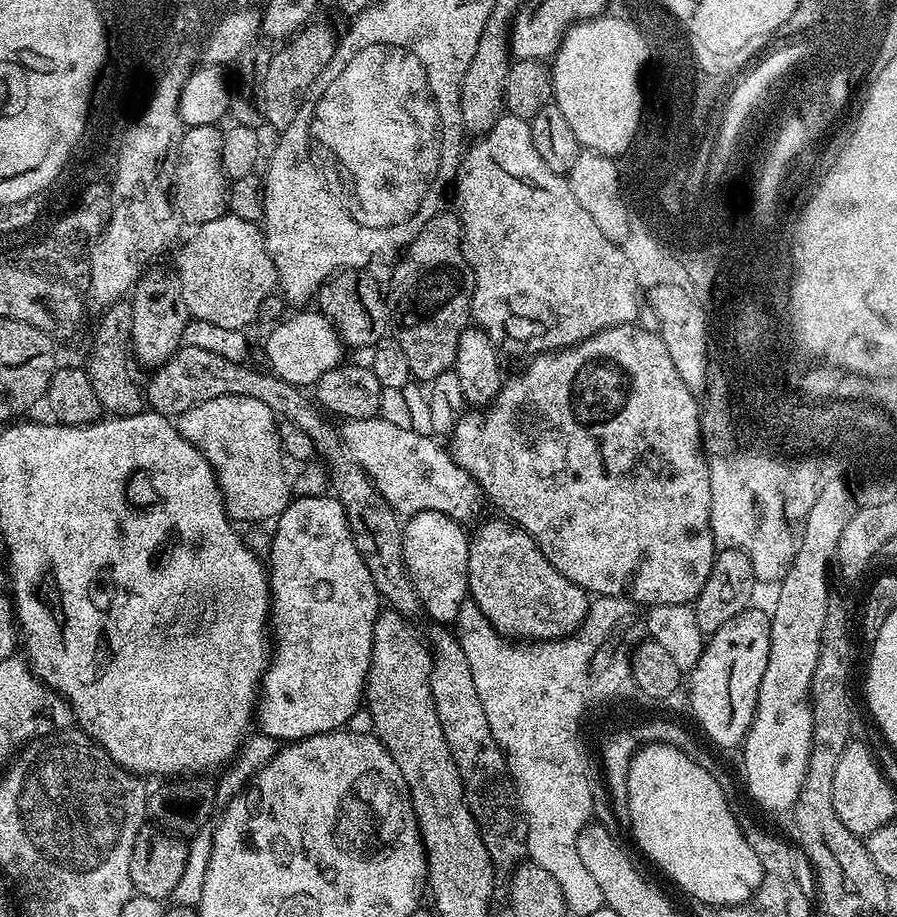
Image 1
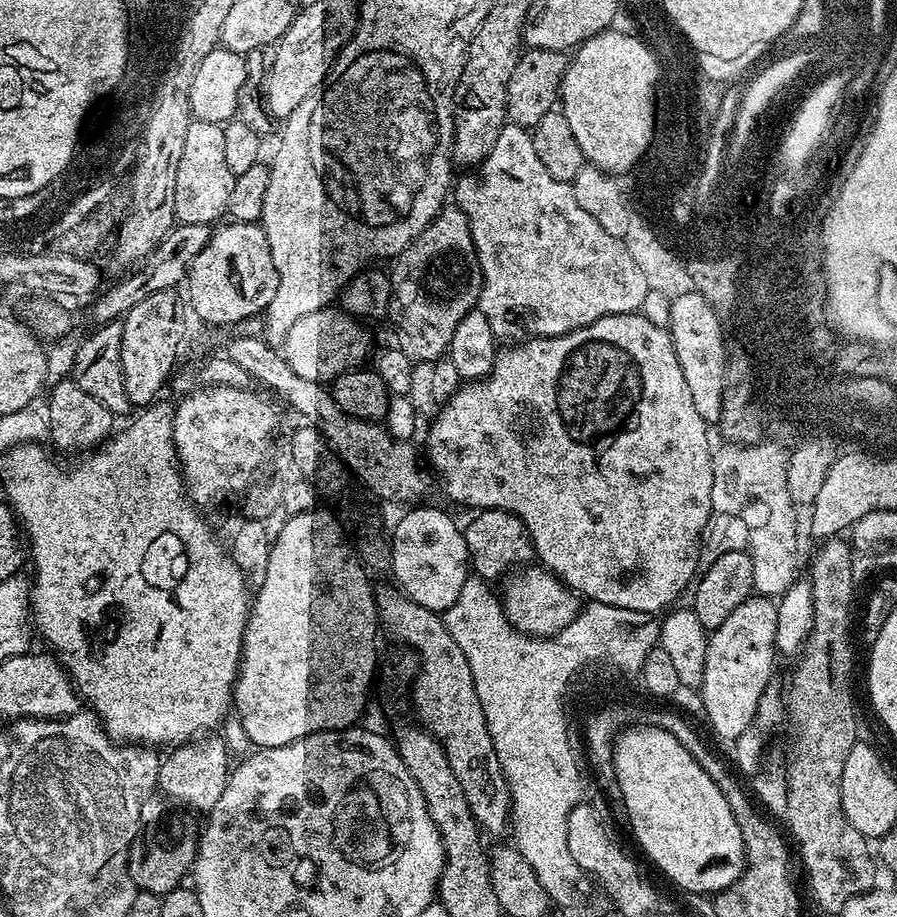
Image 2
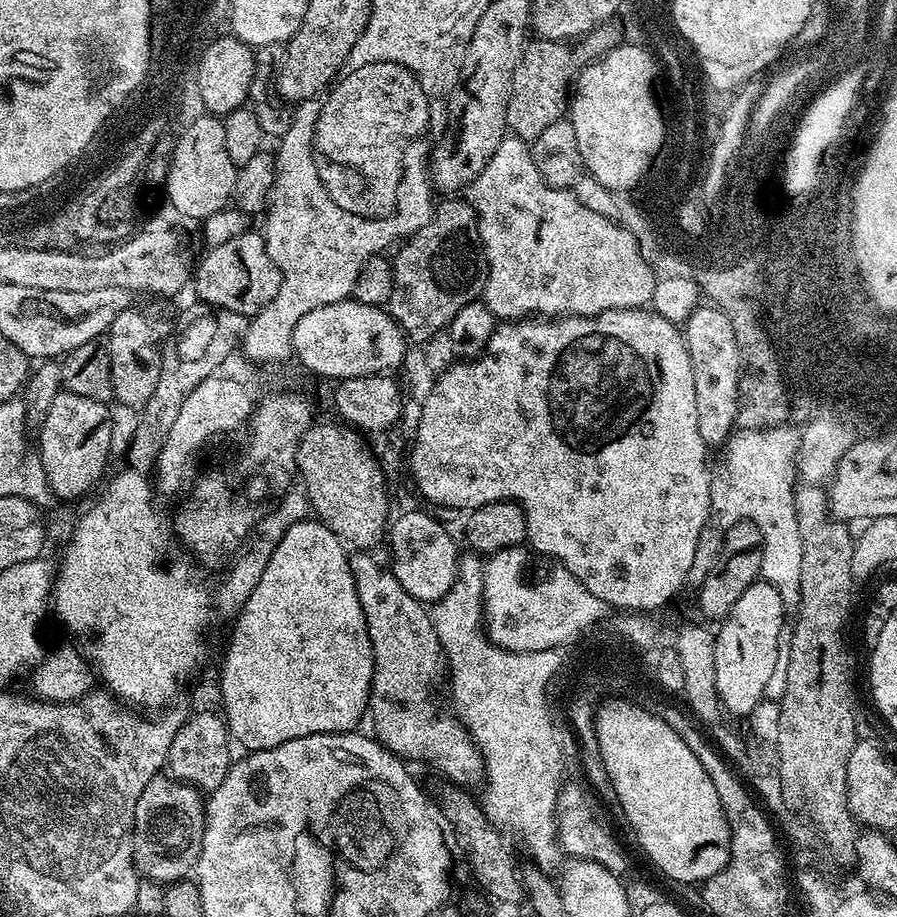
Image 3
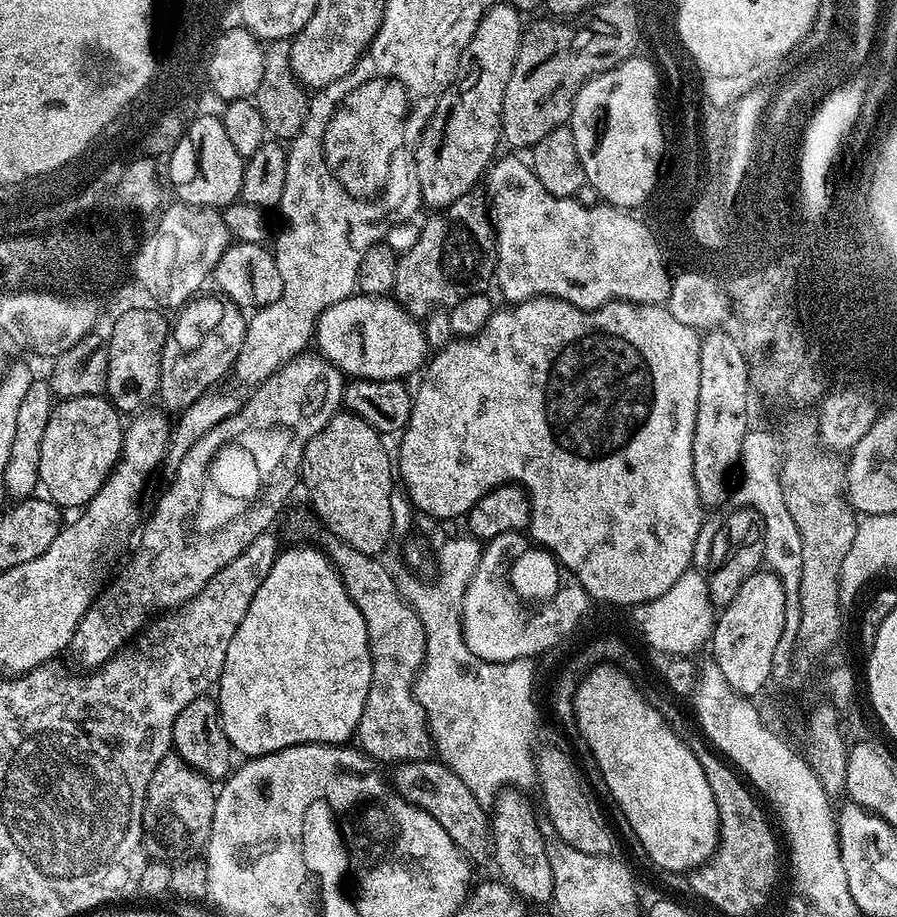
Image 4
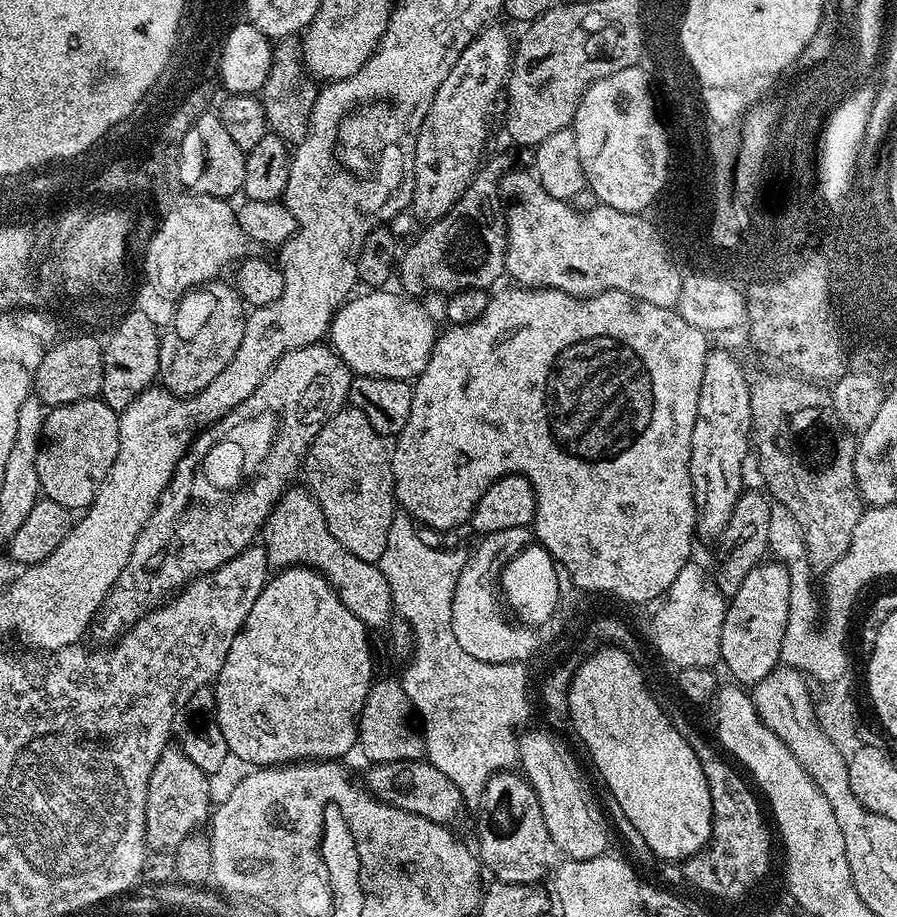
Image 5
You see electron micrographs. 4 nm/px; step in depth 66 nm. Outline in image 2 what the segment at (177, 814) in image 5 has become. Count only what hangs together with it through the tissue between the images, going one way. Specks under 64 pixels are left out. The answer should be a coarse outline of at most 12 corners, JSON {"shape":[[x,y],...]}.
{"shape":[[167,803],[142,804],[140,843],[128,853],[139,891],[163,896],[196,860],[198,832]]}

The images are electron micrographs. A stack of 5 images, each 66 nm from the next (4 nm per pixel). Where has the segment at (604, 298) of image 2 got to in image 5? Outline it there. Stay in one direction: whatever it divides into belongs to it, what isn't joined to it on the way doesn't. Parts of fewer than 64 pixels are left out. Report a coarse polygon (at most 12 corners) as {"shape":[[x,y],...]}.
{"shape":[[500,194],[507,275],[571,296],[672,308],[682,272],[649,225],[550,198]]}

